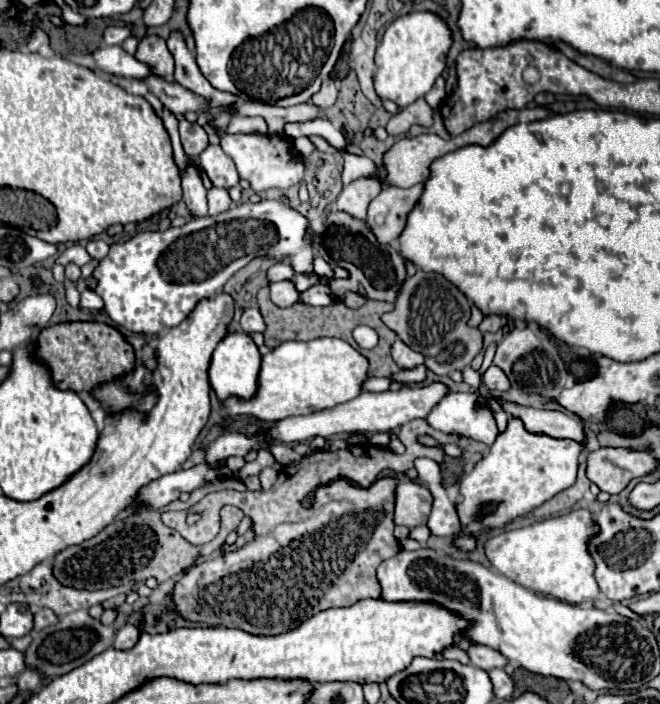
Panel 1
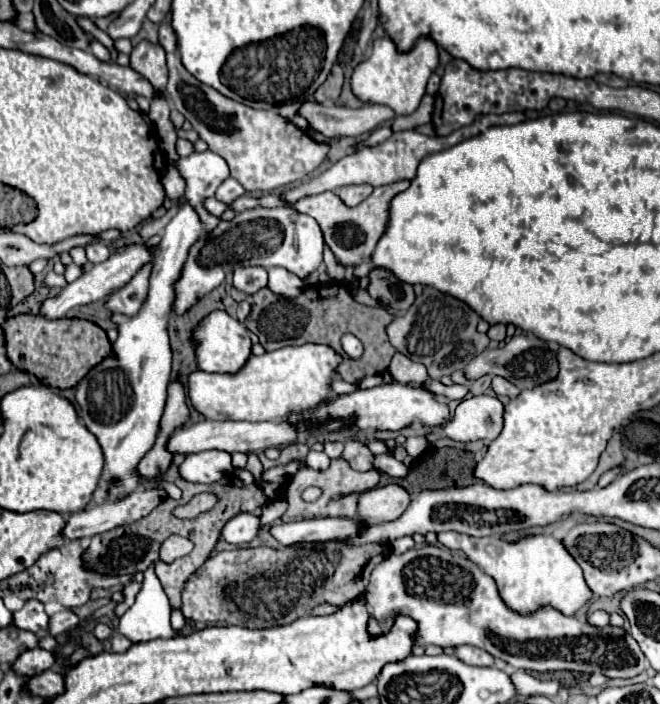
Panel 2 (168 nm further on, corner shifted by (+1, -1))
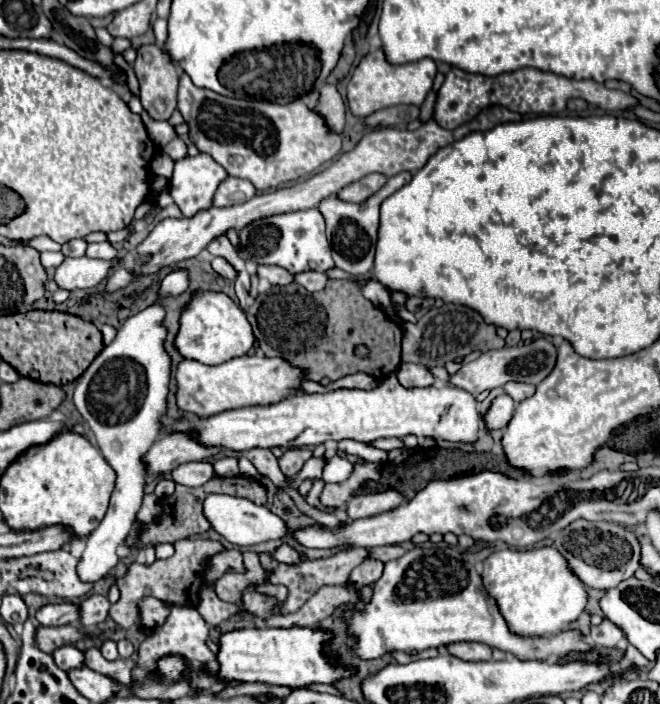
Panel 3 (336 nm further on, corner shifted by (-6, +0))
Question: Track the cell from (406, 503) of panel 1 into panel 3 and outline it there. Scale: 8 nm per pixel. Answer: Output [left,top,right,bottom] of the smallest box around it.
[346,490,404,520]

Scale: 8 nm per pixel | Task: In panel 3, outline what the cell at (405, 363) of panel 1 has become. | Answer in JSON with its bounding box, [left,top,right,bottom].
[396,364,436,388]

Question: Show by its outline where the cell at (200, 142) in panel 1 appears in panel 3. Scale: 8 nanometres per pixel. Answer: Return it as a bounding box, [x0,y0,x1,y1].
[166,136,186,160]

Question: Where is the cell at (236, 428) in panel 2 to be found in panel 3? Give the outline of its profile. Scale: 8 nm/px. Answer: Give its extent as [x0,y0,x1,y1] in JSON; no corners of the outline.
[142,436,220,476]

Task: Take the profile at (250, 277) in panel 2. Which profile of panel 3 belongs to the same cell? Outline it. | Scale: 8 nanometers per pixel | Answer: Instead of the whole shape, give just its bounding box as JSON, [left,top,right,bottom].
[212,258,236,280]

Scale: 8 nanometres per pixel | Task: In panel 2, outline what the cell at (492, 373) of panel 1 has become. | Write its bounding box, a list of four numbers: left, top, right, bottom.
[491,377,519,397]

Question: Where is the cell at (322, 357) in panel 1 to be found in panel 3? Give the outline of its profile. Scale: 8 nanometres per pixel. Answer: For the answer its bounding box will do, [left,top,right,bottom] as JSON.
[176,356,304,418]

